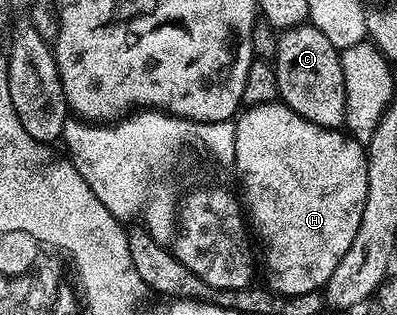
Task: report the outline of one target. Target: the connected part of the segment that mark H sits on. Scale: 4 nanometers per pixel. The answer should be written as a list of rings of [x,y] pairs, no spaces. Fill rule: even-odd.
[[[275,100],[273,102],[262,103],[259,106],[247,106],[237,115],[234,122],[234,131],[236,132],[236,152],[234,153],[234,164],[232,167],[232,173],[238,177],[238,190],[240,195],[241,207],[244,211],[245,221],[248,223],[249,229],[252,231],[253,237],[258,237],[258,242],[262,245],[262,258],[260,254],[260,262],[266,265],[266,281],[265,285],[276,295],[282,295],[284,297],[300,296],[301,293],[312,292],[313,290],[322,290],[325,287],[326,281],[332,276],[332,272],[336,272],[336,264],[340,264],[340,256],[344,256],[344,252],[348,252],[348,247],[352,244],[352,239],[356,237],[356,228],[360,228],[360,216],[364,216],[364,204],[368,200],[368,150],[363,143],[351,138],[349,133],[343,132],[341,129],[329,130],[324,128],[320,124],[312,124],[308,120],[304,120],[304,116],[300,116],[296,112],[292,112],[292,108],[288,108],[285,102],[281,100]]]

